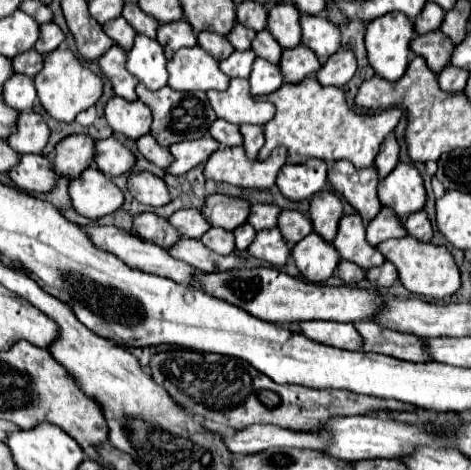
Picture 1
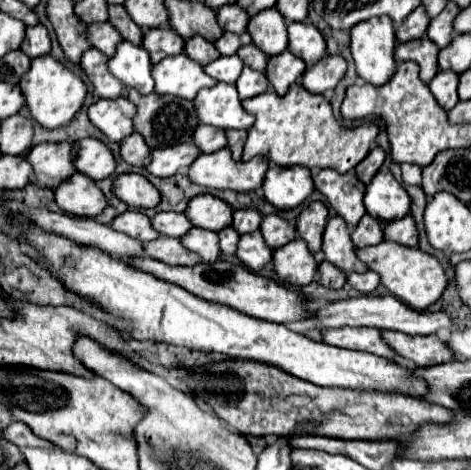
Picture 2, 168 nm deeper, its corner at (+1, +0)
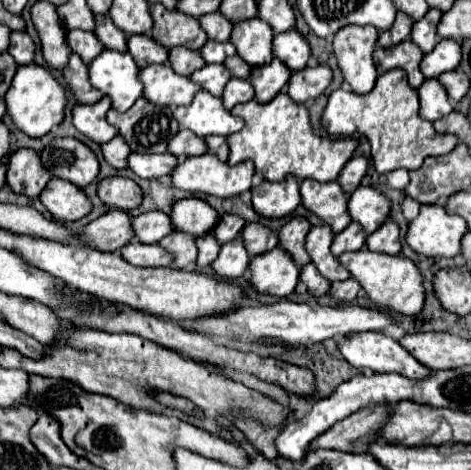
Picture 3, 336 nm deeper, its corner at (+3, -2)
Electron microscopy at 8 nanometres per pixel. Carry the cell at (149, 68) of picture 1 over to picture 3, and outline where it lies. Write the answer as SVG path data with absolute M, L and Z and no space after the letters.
M104 49L90 63L88 75L90 75L90 83L96 89L112 97L112 107L118 111L130 109L134 101L142 97L144 85L138 77L140 67L136 65L130 53Z

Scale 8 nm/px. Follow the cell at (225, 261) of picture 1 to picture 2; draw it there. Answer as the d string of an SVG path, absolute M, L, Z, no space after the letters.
M158 237L154 241L146 243L146 255L168 263L168 265L196 265L200 263L200 257L192 251L188 251L180 239L172 237Z

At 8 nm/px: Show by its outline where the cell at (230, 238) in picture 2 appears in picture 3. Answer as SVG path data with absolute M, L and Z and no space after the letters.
M212 233L198 237L198 261L196 261L198 267L210 265L218 257L218 253L220 253L220 243Z

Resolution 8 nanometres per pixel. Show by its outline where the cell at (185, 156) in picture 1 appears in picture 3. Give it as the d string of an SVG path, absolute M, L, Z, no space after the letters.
M130 153L128 167L142 179L158 179L170 175L178 165L178 159L172 153L148 155L148 153Z

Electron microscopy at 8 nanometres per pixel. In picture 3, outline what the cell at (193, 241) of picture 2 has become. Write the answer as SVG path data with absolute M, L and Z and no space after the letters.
M174 231L166 235L160 245L168 247L176 255L174 267L176 269L194 269L196 267L196 257L198 257L198 247L196 247L196 237L190 233Z

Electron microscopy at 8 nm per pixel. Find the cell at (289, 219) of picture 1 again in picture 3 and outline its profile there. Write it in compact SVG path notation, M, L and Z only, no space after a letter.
M248 223L242 231L242 239L244 239L244 245L252 257L262 255L266 251L272 251L280 243L278 233L268 229L262 223Z

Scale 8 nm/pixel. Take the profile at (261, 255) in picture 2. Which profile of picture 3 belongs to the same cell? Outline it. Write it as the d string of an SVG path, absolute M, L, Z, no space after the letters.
M236 237L222 245L222 251L218 259L212 263L212 267L216 275L222 279L238 279L246 273L246 269L250 267L250 261L252 257L244 247L242 237Z

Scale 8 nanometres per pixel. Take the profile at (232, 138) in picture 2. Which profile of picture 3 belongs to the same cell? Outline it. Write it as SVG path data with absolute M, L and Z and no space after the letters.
M212 135L206 139L208 147L210 147L210 153L218 155L218 159L222 161L228 161L228 155L230 155L230 147L226 143L226 137L218 137L218 135Z

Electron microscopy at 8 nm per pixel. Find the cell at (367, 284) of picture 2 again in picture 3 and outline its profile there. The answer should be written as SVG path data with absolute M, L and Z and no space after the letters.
M348 279L348 281L340 281L340 283L332 283L330 295L338 301L354 301L354 297L358 295L360 289L362 289L362 285L356 283L356 279Z

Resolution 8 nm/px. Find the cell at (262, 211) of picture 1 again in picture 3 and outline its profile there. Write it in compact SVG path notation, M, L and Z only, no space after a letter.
M222 215L212 233L216 235L218 243L228 243L240 235L244 225L246 225L246 221L238 215Z

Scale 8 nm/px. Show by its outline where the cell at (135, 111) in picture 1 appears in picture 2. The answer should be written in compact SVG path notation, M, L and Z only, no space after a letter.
M126 97L98 99L88 107L88 119L98 127L110 141L120 141L134 133L132 117L136 109Z

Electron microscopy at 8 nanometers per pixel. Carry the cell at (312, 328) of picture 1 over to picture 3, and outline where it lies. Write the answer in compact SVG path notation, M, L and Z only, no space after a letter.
M352 333L338 343L342 357L354 367L368 367L376 373L400 373L410 379L424 379L428 367L418 363L398 341L384 333Z

